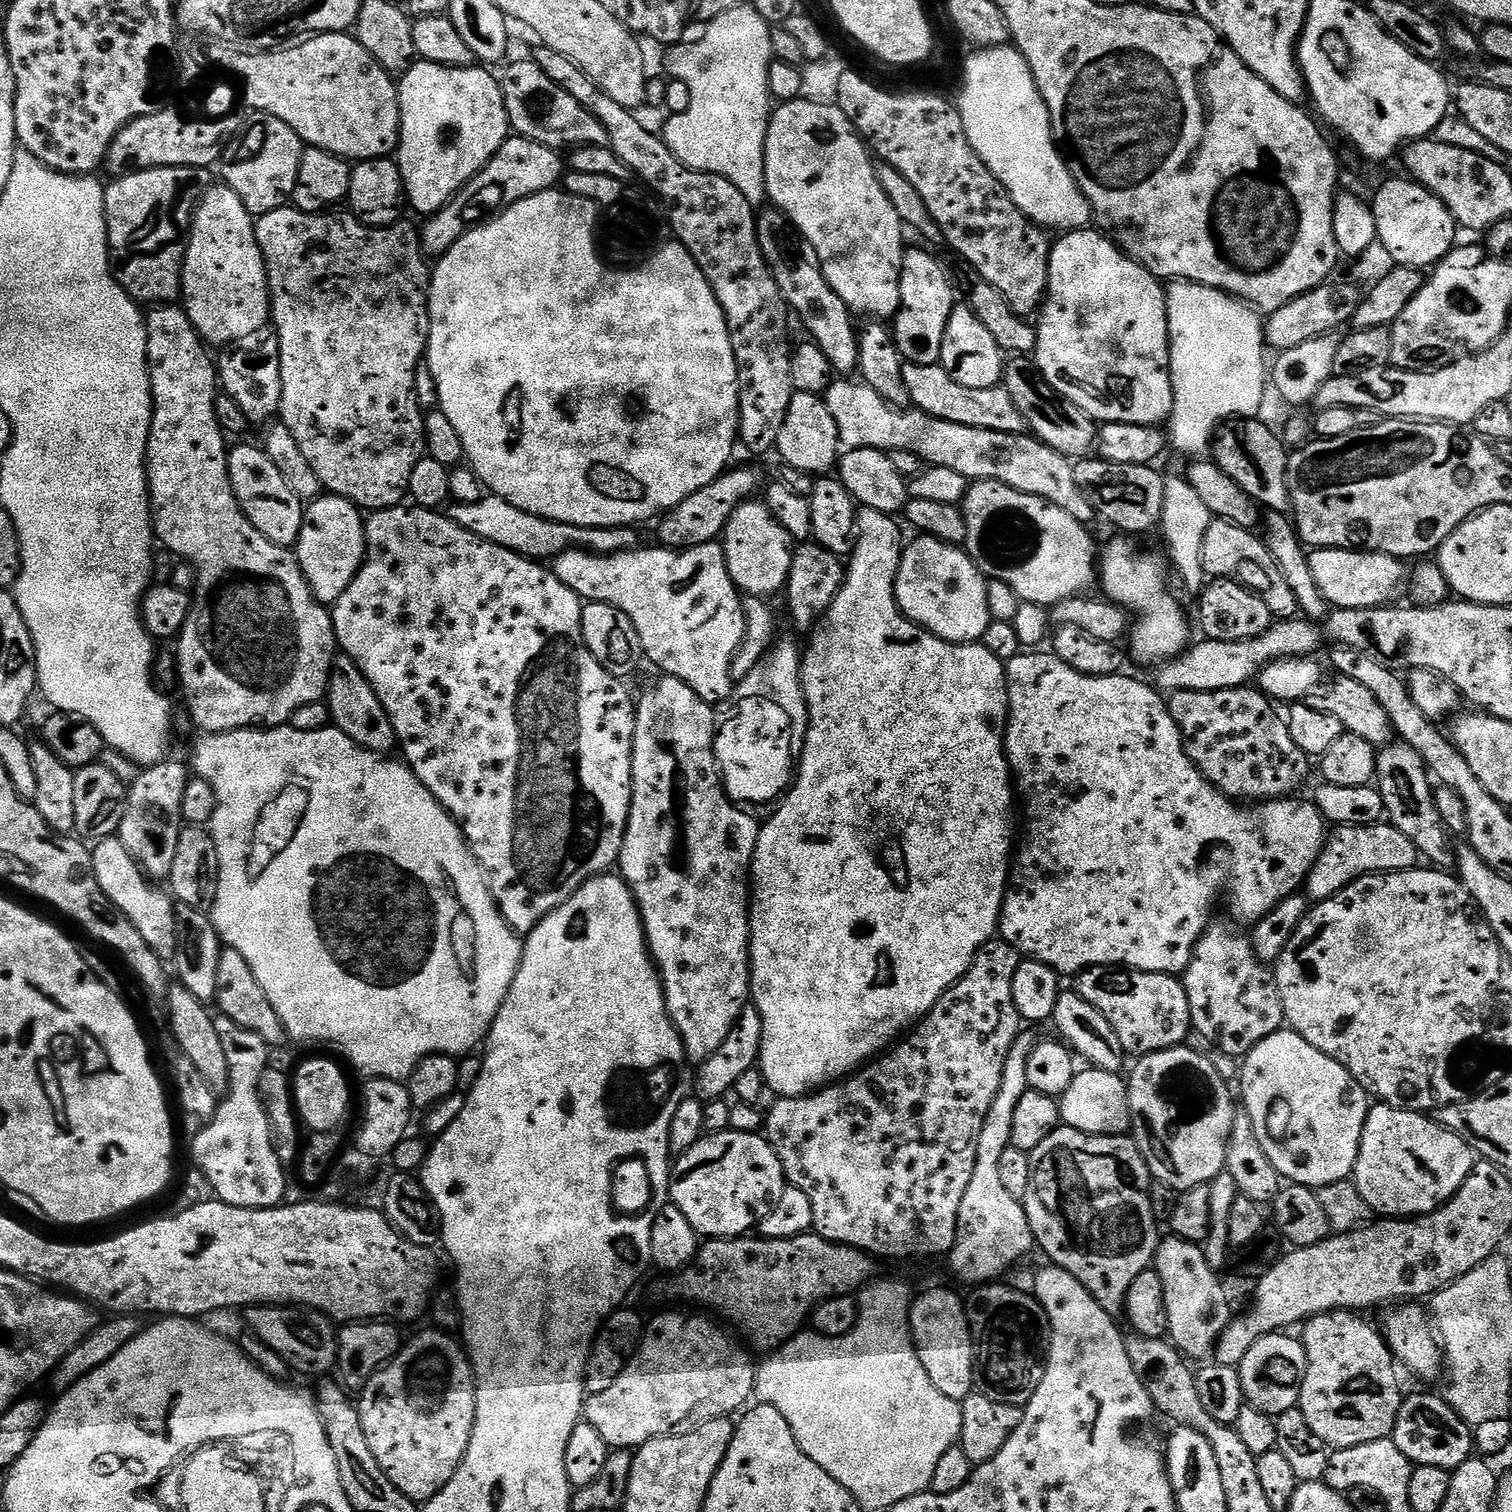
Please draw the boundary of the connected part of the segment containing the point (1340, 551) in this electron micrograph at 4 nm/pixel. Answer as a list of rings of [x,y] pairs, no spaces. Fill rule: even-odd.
[[[1318,548],[1309,555],[1314,582],[1322,590],[1325,600],[1333,609],[1379,608],[1404,584],[1403,559],[1381,552],[1365,552],[1351,548]]]

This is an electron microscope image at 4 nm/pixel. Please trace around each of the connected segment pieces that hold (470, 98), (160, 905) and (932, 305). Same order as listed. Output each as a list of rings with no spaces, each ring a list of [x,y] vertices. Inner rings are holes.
[[[417,59],[407,72],[403,73],[398,80],[398,95],[400,98],[400,142],[396,145],[394,159],[396,165],[400,167],[402,182],[404,183],[404,195],[407,203],[416,212],[421,212],[424,218],[429,218],[443,210],[458,193],[460,193],[472,179],[476,177],[484,167],[498,154],[498,150],[503,146],[510,135],[510,125],[506,106],[504,105],[504,89],[501,81],[491,76],[489,69],[484,66],[473,66],[470,68],[449,68],[447,64],[435,64],[429,60]]]
[[[104,837],[93,845],[91,853],[95,880],[102,892],[114,902],[120,912],[130,918],[135,929],[145,939],[146,944],[158,954],[160,960],[168,962],[175,959],[178,942],[176,904],[173,897],[167,891],[162,892],[158,889],[161,887],[149,880],[137,861],[126,851],[119,837]]]
[[[909,247],[904,253],[900,271],[900,311],[894,317],[896,348],[909,364],[930,366],[940,363],[942,334],[946,334],[946,322],[950,318],[954,301],[954,284],[944,273],[944,268],[923,247]]]

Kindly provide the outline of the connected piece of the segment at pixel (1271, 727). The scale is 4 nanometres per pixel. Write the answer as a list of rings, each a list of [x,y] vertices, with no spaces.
[[[1252,686],[1217,692],[1182,690],[1171,693],[1166,703],[1180,727],[1184,752],[1196,763],[1197,770],[1221,792],[1237,802],[1263,802],[1299,793],[1296,791],[1308,776],[1310,757],[1296,745],[1294,738],[1290,738],[1287,719],[1281,713],[1280,716],[1276,713],[1277,705],[1263,692]]]

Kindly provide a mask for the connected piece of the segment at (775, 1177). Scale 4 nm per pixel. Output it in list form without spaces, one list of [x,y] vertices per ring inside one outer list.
[[[714,1132],[705,1135],[690,1150],[679,1153],[680,1160],[671,1165],[668,1180],[668,1196],[671,1203],[686,1214],[690,1226],[701,1238],[739,1238],[751,1233],[761,1220],[770,1214],[770,1210],[782,1198],[786,1181],[782,1162],[771,1144],[763,1135],[755,1132]]]

